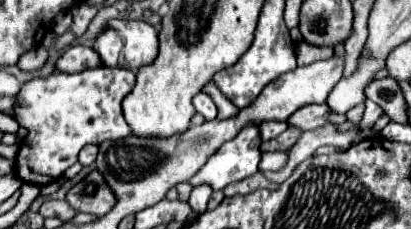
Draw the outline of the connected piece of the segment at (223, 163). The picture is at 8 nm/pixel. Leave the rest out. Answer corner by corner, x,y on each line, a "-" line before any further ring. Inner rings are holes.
245,125
235,139
221,145
221,149
215,151
209,161
189,179
191,187
209,185
213,191
219,191
229,183
255,175
261,161
259,145
259,125

